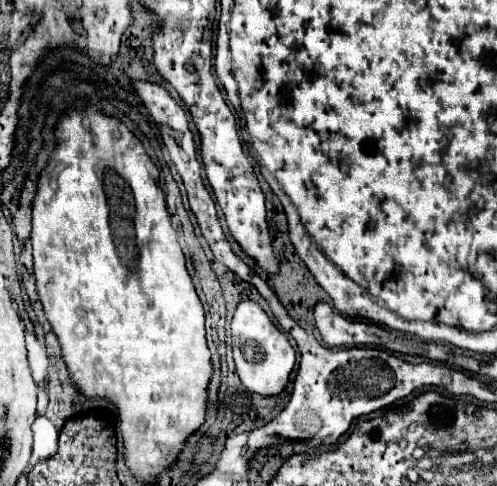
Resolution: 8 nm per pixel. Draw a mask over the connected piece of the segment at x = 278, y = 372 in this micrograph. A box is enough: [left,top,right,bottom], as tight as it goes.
[231,301,295,397]

